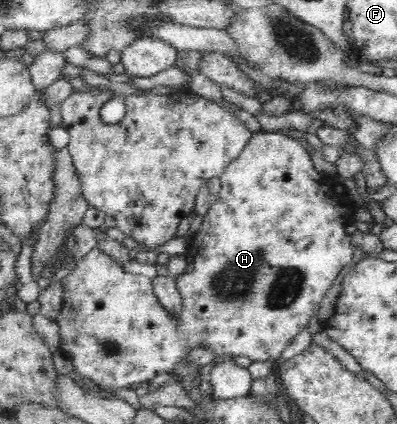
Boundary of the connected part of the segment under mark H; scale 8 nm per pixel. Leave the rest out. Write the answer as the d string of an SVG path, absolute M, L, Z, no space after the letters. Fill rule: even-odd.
M262 130L255 132L253 138L249 140L249 144L233 162L226 166L223 174L220 174L219 177L222 189L218 194L217 202L214 202L213 206L203 215L201 230L192 236L193 242L191 241L191 246L189 246L191 256L195 256L194 270L191 273L186 272L176 281L184 305L181 315L175 316L175 318L167 315L167 311L163 309L157 295L153 292L152 279L141 274L125 272L124 266L117 259L105 254L99 247L95 247L85 254L77 262L77 266L71 270L71 274L67 274L61 280L63 304L61 314L54 318L59 326L59 333L61 333L60 350L72 360L73 374L91 390L96 392L109 390L114 393L115 390L129 388L131 384L137 384L137 382L149 382L161 373L171 372L172 366L177 364L181 357L195 346L207 346L217 351L217 356L246 356L253 361L280 359L282 352L293 338L302 331L307 331L311 317L316 314L315 311L319 310L323 296L333 286L334 280L340 276L342 268L352 263L354 246L351 244L345 226L355 222L354 214L357 209L355 202L351 195L338 191L337 175L334 177L315 170L310 154L297 139L279 132Z

